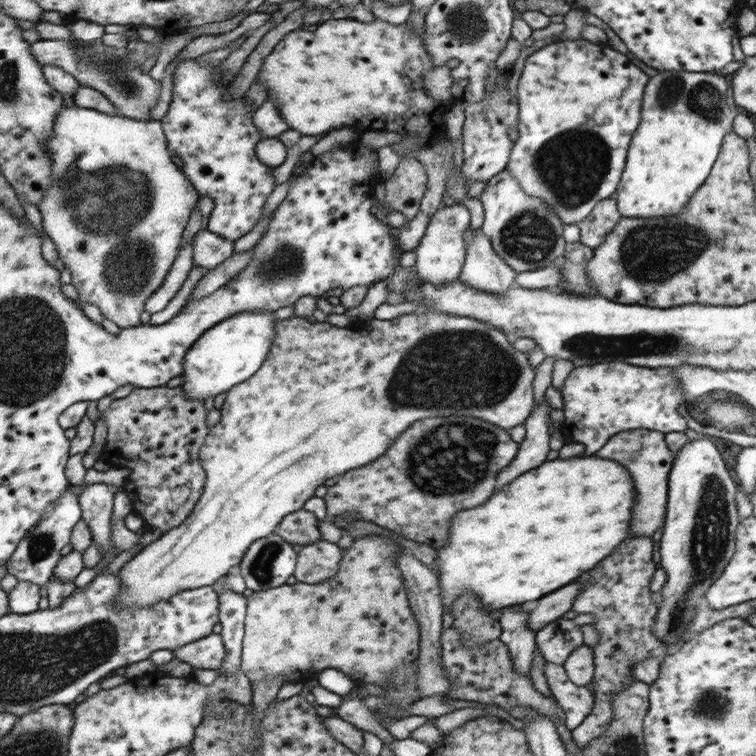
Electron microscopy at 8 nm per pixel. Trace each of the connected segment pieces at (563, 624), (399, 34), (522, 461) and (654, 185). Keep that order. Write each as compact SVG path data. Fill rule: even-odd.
M562 617L536 632L535 641L545 660L556 665L563 665L574 650L585 645L580 628Z
M329 19L320 24L314 32L311 32L305 27L293 30L282 37L279 43L274 47L272 52L264 58L264 63L257 76L259 84L267 88L267 98L271 99L277 107L280 116L286 120L286 124L291 130L296 130L302 136L317 136L324 132L329 133L334 129L349 127L358 122L358 127L368 130L381 130L382 132L394 132L402 137L402 140L414 138L421 143L421 148L418 151L435 150L436 153L443 150L441 139L446 136L446 127L444 125L443 115L448 112L450 104L436 103L430 96L426 95L422 72L433 69L432 58L428 56L426 48L424 48L424 37L426 37L425 26L417 31L413 30L406 22L401 25L395 25L390 22L382 21L381 19L374 22L360 22L356 19Z
M546 398L542 399L530 416L524 421L524 428L527 429L525 439L519 444L516 458L498 474L496 488L512 482L520 474L540 466L548 460L550 452L550 403Z
M659 71L652 76L645 89L640 124L633 135L626 156L626 164L616 188L614 199L618 212L626 218L661 218L680 215L691 202L692 194L703 186L724 138L733 132L736 107L728 104L726 77L708 73L686 71Z

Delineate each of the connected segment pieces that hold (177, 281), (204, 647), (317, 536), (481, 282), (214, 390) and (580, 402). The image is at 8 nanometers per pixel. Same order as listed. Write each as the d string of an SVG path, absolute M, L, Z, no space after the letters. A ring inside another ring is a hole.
M192 240L186 241L182 250L178 253L178 256L172 264L172 268L166 274L162 286L146 300L146 306L152 310L157 311L162 309L165 305L176 296L178 290L180 290L182 284L184 284L188 266L192 263Z
M212 633L199 641L188 643L173 651L175 658L180 658L192 668L218 672L227 656L222 634Z
M300 509L287 514L275 533L292 545L304 547L323 539L319 527L319 518L314 513Z
M481 229L473 230L474 240L466 247L459 280L472 290L506 294L515 285L517 272L504 262Z
M240 312L207 330L184 360L184 381L180 386L186 398L213 398L254 376L268 355L276 335L274 312Z
M603 362L600 364L574 367L564 380L562 388L563 411L565 420L562 423L561 434L568 442L582 442L588 446L588 456L600 450L610 436L634 429L655 430L661 433L675 432L681 434L688 428L687 414L680 413L680 406L686 411L683 404L682 389L678 379L669 371L634 366L627 362Z

